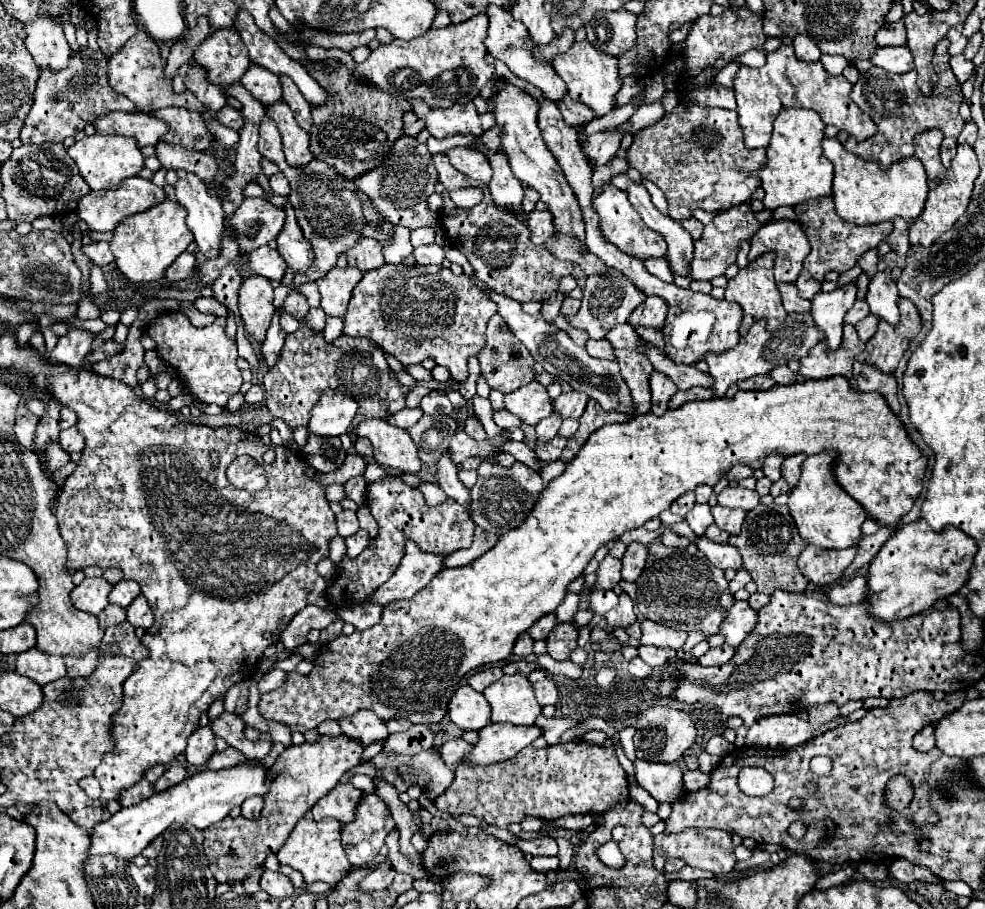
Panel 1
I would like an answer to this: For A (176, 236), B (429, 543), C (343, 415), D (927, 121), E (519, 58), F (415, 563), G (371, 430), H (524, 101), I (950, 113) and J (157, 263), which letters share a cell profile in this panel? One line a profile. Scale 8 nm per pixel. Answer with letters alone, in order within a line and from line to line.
A J
B
C
D I
E
F
G
H

